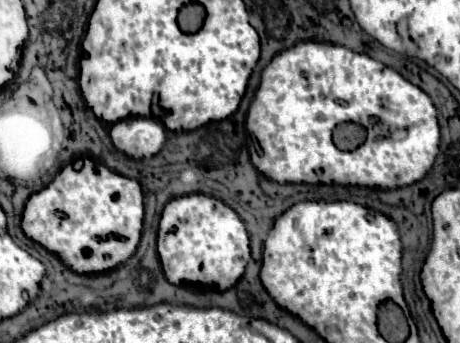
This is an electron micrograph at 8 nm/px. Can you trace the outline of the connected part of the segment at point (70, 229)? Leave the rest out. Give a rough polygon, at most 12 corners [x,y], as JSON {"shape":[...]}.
{"shape":[[94,159],[30,195],[22,229],[76,273],[140,243],[138,181]]}

